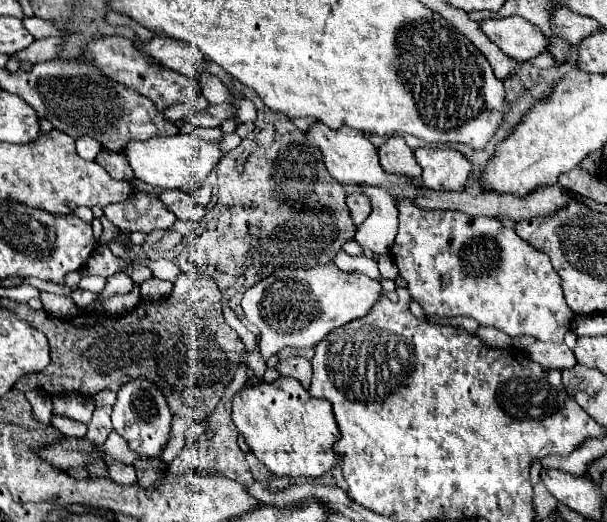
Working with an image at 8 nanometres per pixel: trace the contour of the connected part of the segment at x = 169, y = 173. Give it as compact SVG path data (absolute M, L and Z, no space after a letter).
M178 134L166 138L150 138L144 142L128 142L124 148L124 156L134 172L134 178L156 186L156 188L196 188L204 182L204 178L212 172L212 168L222 158L218 144L210 144L196 134Z

